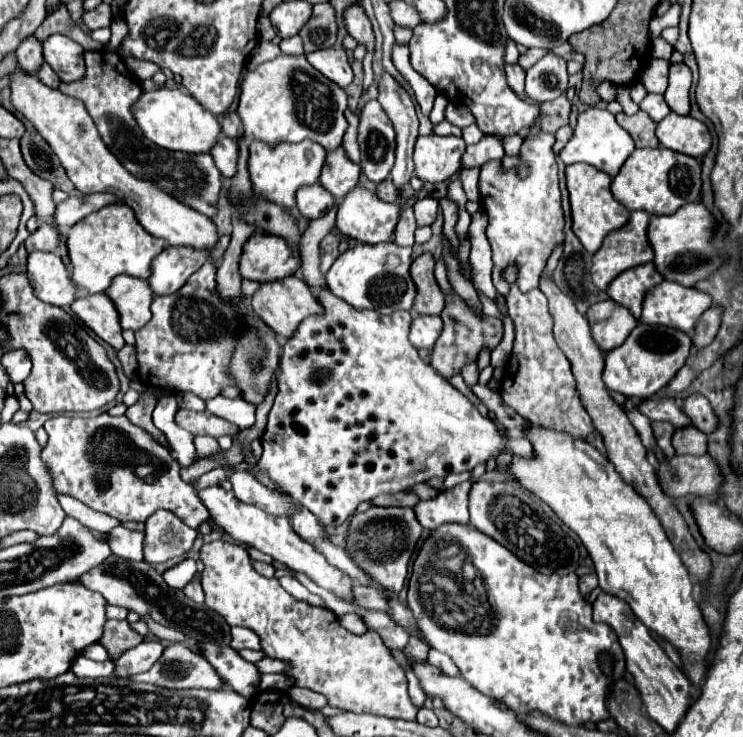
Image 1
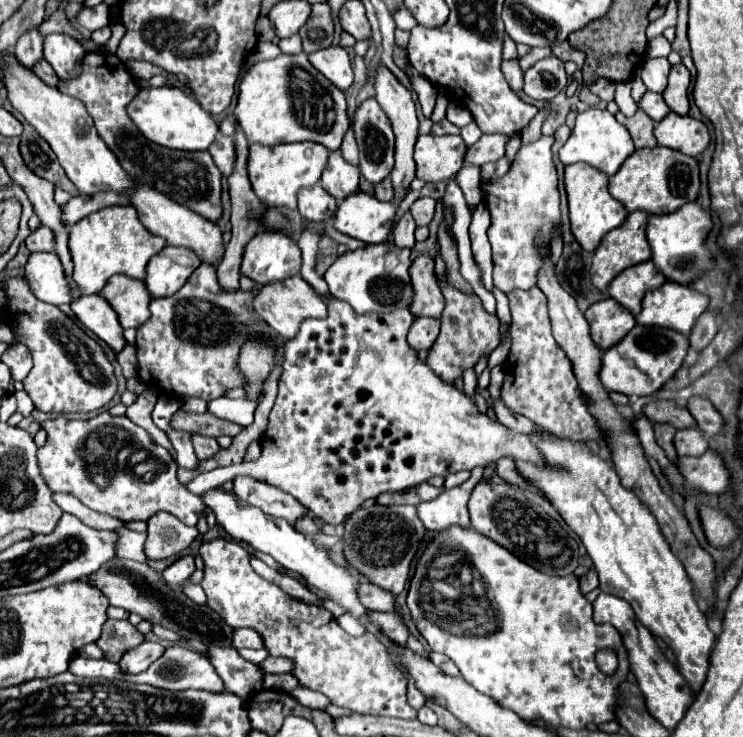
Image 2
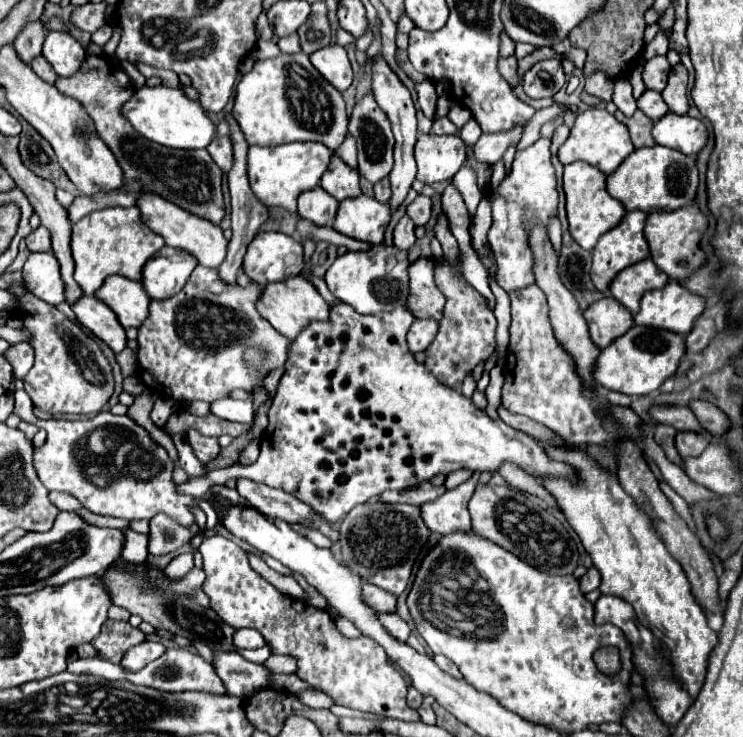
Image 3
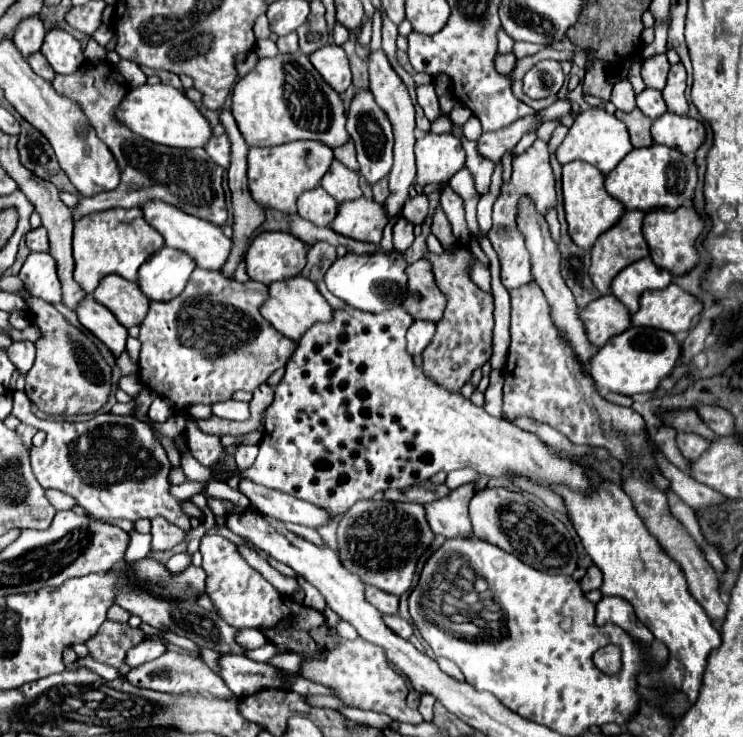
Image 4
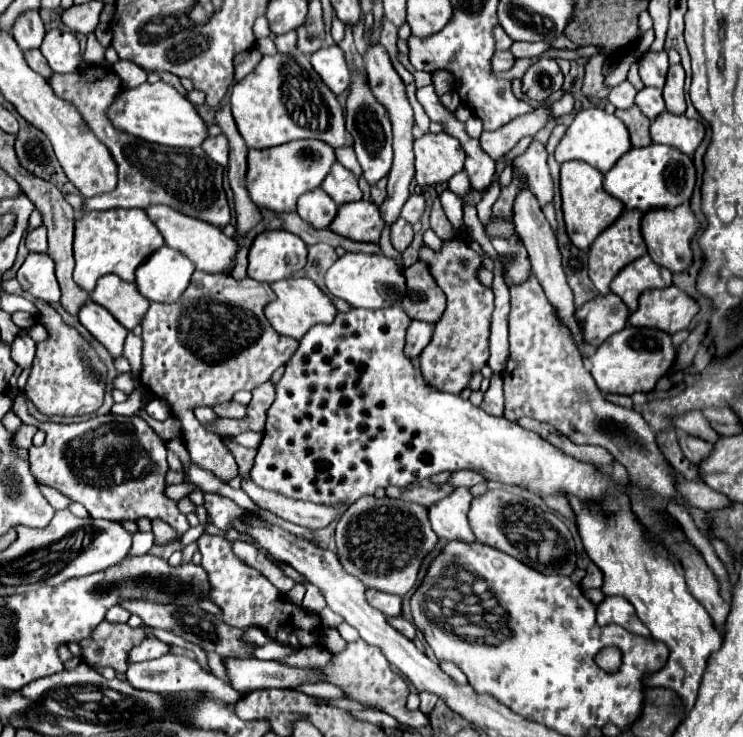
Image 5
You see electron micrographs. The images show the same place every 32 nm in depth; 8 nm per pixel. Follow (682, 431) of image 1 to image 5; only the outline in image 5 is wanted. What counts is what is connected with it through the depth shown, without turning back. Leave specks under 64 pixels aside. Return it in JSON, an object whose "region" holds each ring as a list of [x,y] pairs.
{"region":[[[682,434],[682,436],[678,438],[678,442],[680,442],[680,448],[682,448],[684,456],[686,456],[692,464],[698,464],[698,462],[700,462],[704,456],[708,456],[710,450],[712,450],[712,444],[708,444],[706,440],[700,440],[700,438],[696,438],[696,436],[688,436],[688,434]]]}

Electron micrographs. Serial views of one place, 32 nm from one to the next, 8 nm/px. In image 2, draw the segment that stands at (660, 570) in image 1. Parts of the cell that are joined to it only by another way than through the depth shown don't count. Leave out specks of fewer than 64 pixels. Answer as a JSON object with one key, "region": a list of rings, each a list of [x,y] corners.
{"region":[[[550,432],[536,434],[534,442],[542,454],[544,466],[516,460],[516,470],[540,490],[542,498],[546,498],[578,534],[598,572],[600,590],[632,606],[638,620],[674,650],[680,674],[688,680],[692,690],[698,692],[706,680],[708,656],[716,636],[694,600],[692,582],[684,566],[670,550],[670,544],[666,544],[652,512],[632,490],[620,484],[612,464],[596,456],[584,442],[558,438]]]}

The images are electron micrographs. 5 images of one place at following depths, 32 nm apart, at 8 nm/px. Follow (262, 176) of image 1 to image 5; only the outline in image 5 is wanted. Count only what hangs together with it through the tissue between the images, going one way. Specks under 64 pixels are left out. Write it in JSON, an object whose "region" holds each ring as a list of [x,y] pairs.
{"region":[[[292,140],[288,144],[264,150],[252,148],[248,150],[248,174],[246,174],[250,198],[256,200],[260,208],[270,208],[274,212],[296,212],[298,196],[318,188],[334,162],[336,162],[334,148],[320,140]]]}

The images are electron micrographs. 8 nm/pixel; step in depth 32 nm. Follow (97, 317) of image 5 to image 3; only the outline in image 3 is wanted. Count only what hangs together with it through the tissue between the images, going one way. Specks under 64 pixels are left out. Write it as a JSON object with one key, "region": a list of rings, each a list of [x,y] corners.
{"region":[[[82,296],[72,306],[78,322],[86,326],[90,332],[94,332],[100,340],[104,340],[116,354],[120,354],[126,348],[126,334],[122,324],[118,322],[116,314],[96,296]]]}

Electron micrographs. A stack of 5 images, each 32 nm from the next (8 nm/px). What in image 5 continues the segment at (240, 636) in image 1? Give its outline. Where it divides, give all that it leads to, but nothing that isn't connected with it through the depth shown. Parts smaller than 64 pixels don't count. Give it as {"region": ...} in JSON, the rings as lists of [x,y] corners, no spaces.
{"region":[[[248,628],[248,630],[244,632],[244,640],[248,640],[248,644],[264,646],[264,644],[268,642],[268,636],[266,636],[262,630],[258,630],[258,628]]]}

